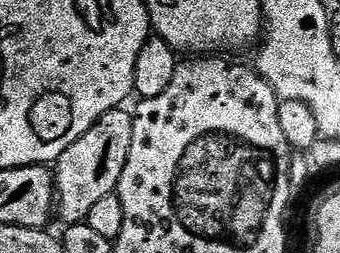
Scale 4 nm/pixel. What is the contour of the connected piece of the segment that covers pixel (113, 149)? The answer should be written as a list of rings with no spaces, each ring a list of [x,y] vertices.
[[[119,106],[104,114],[53,165],[56,212],[59,217],[62,215],[63,225],[85,222],[100,198],[115,195],[120,174],[124,174],[124,162],[128,162],[128,150],[132,150],[134,117],[126,110]]]

